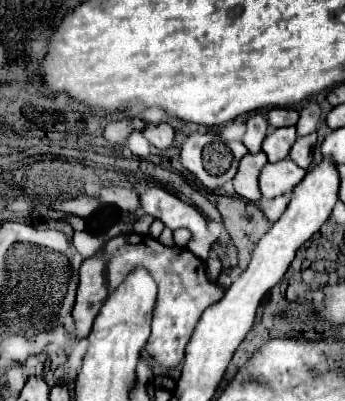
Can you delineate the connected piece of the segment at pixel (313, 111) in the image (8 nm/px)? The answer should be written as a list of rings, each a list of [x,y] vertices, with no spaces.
[[[309,102],[309,104],[301,110],[299,122],[295,124],[295,128],[297,128],[297,136],[307,136],[307,134],[311,134],[311,132],[317,128],[319,118],[321,118],[319,104],[317,104],[317,102]]]

